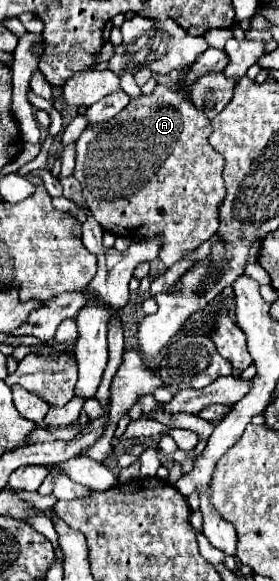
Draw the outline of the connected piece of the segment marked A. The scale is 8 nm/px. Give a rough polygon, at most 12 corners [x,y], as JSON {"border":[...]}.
{"border":[[164,85],[76,141],[102,229],[168,267],[226,197],[210,119]]}

